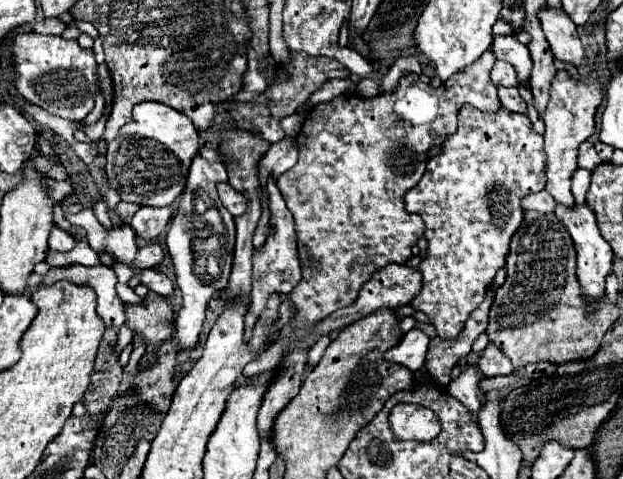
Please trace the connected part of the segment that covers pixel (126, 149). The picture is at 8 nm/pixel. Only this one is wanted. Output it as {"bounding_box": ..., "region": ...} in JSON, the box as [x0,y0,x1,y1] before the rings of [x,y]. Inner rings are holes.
{"bounding_box":[105,101,199,207],"region":[[[145,101],[145,103],[139,103],[133,107],[131,119],[119,129],[117,137],[109,143],[105,169],[107,169],[109,183],[121,195],[121,201],[151,205],[151,207],[165,207],[165,205],[175,203],[175,199],[183,193],[189,165],[197,153],[199,153],[199,133],[191,125],[191,121],[187,121],[187,117],[183,117],[183,113],[171,109],[163,103]]]}

